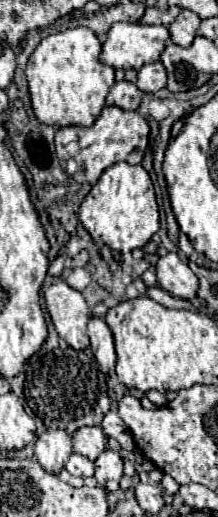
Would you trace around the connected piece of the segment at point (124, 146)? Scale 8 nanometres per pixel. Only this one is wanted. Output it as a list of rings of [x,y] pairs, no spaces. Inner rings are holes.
[[[106,106],[100,114],[100,118],[90,126],[62,126],[56,130],[56,154],[62,164],[62,168],[76,180],[76,182],[88,182],[96,184],[100,174],[114,166],[116,162],[128,162],[128,164],[140,164],[144,158],[144,152],[148,148],[148,136],[150,126],[144,116],[140,116],[136,110],[122,110],[114,106]]]

